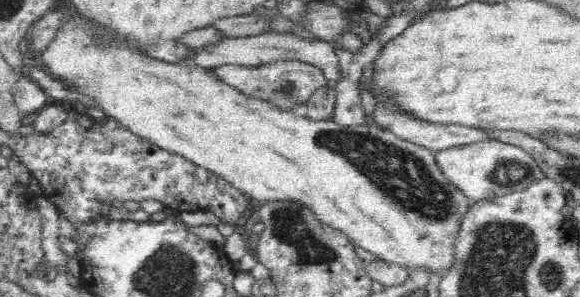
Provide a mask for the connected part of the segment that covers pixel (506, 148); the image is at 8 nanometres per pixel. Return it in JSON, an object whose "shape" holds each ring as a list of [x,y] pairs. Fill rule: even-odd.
{"shape":[[[487,137],[467,145],[444,149],[436,153],[436,158],[443,174],[458,185],[471,201],[524,190],[537,181],[549,179],[536,158],[522,147]]]}

